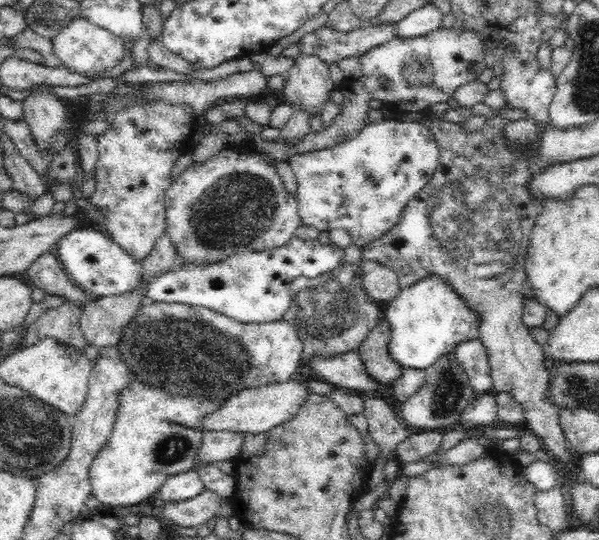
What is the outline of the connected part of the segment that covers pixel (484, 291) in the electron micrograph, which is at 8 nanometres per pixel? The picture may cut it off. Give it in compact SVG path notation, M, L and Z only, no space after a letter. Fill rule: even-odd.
M498 115L496 117L488 118L483 126L471 131L468 130L468 128L464 130L461 123L443 120L431 121L430 131L433 133L437 148L440 152L437 170L435 171L435 174L432 175L431 180L429 180L429 182L407 203L396 226L393 227L392 230L389 230L383 238L379 238L379 240L371 242L371 244L367 244L362 248L363 259L379 262L382 266L391 268L398 276L401 290L410 288L417 282L423 281L423 278L427 278L431 275L441 277L448 286L451 286L452 290L467 303L469 309L475 311L480 316L478 338L481 339L483 345L486 346L490 376L492 379L492 389L498 393L509 393L519 404L521 404L524 410L524 418L528 424L528 431L532 431L538 436L542 443L542 448L546 450L550 459L558 460L564 465L564 468L573 466L577 468L578 458L575 456L574 451L571 450L569 443L567 443L566 438L563 436L562 426L559 424L558 407L549 402L549 399L546 398L546 394L549 393L550 376L546 372L546 368L544 368L545 359L543 348L532 337L530 329L527 328L522 321L524 300L533 295L524 265L530 246L531 234L536 219L538 218L540 211L543 210L543 207L537 200L537 196L529 190L529 182L533 180L534 168L523 163L523 161L517 161L505 145L506 138L504 138L504 128L506 127L507 122L508 121L505 118ZM503 166L511 166L511 168L513 168L513 173L508 175L505 174L505 172L503 172Z

